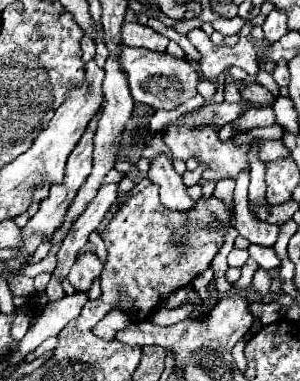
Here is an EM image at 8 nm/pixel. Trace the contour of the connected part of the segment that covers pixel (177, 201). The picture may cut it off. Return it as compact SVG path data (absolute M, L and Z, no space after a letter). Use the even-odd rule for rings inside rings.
M160 153L158 157L152 159L148 177L152 179L152 183L160 185L162 205L166 205L168 209L174 209L174 211L192 209L194 201L186 193L186 185L182 183L182 177L176 173L176 169L166 153Z

